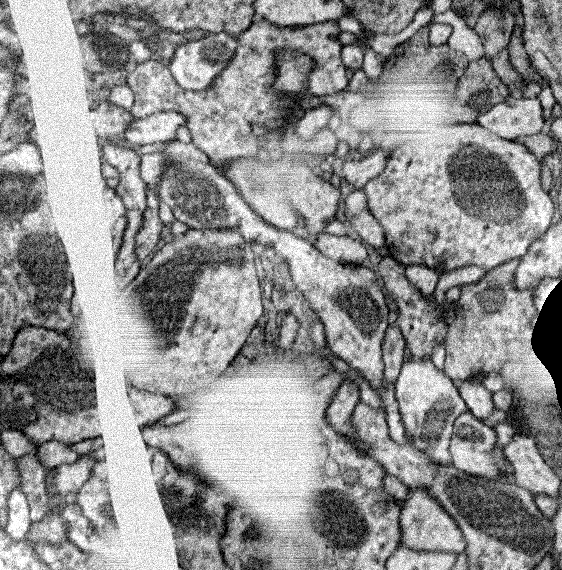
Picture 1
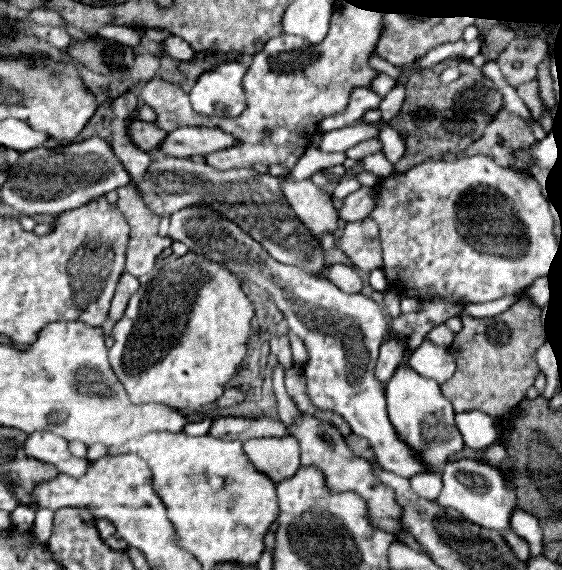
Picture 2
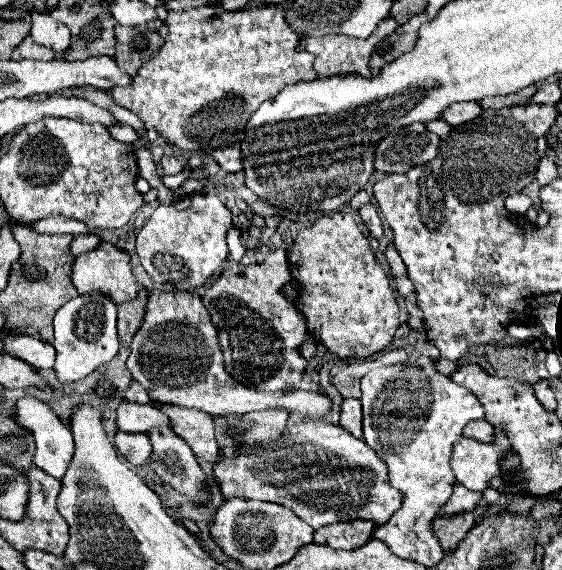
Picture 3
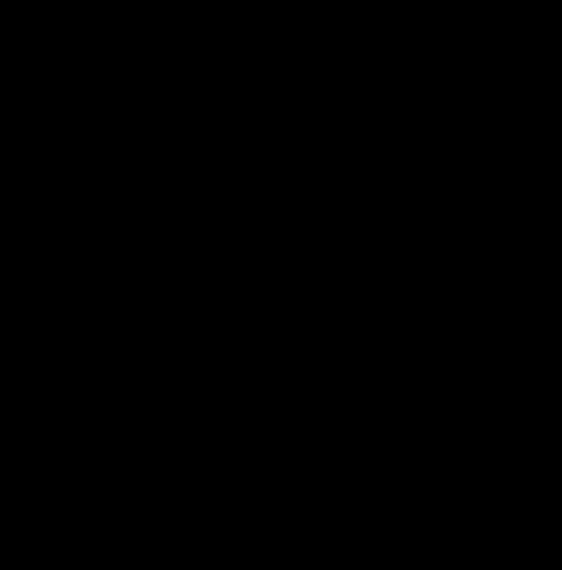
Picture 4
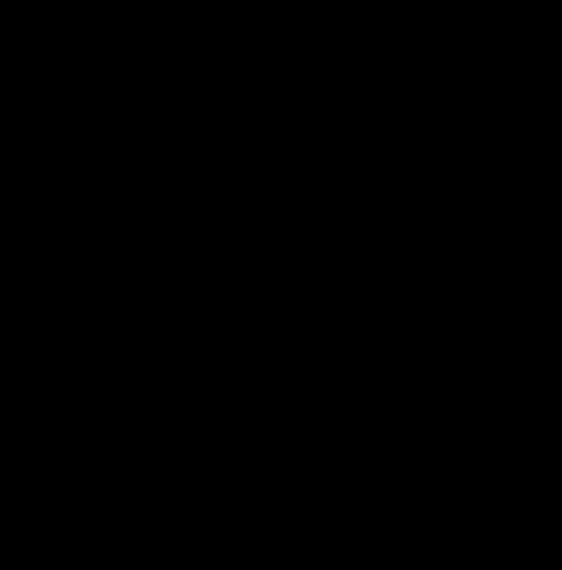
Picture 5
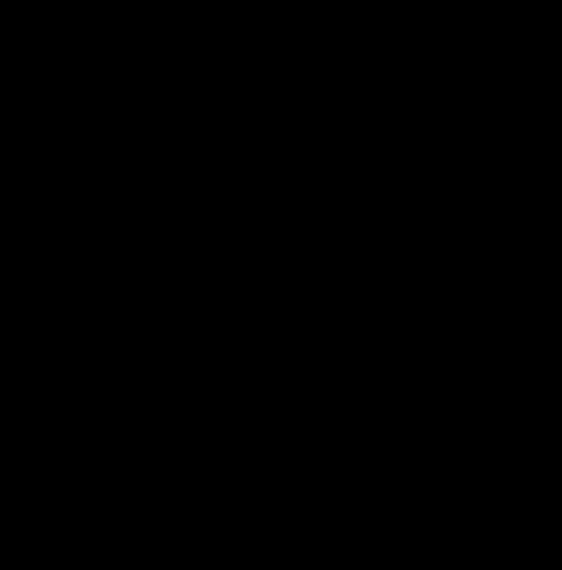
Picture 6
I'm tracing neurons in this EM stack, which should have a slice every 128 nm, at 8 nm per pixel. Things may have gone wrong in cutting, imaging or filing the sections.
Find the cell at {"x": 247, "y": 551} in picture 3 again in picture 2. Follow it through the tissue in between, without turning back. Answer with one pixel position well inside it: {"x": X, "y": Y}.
{"x": 221, "y": 506}

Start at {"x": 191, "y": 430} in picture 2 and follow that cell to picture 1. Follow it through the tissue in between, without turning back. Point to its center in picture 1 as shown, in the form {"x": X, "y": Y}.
{"x": 177, "y": 416}

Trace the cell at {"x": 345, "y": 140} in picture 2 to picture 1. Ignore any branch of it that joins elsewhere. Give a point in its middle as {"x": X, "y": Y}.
{"x": 314, "y": 120}

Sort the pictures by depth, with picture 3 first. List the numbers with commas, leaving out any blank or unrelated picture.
3, 1, 2

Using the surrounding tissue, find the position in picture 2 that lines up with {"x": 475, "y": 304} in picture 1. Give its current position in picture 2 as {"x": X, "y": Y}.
{"x": 477, "y": 341}

